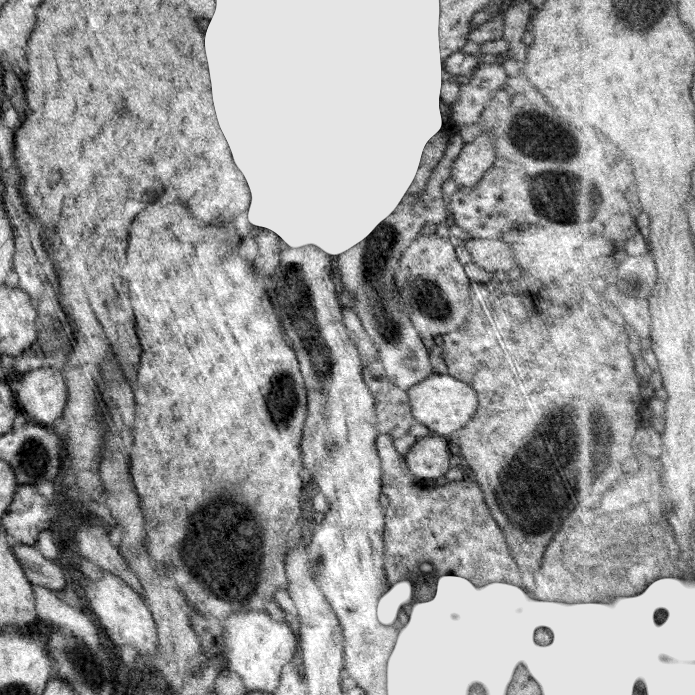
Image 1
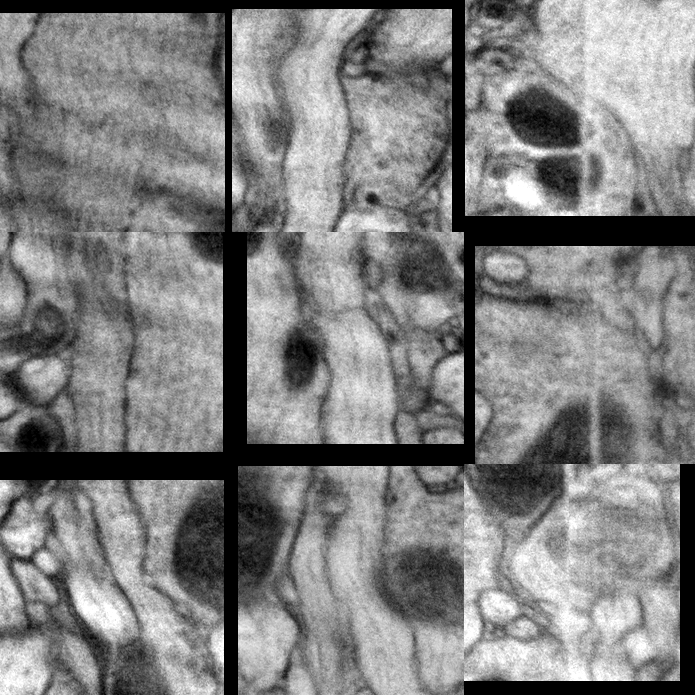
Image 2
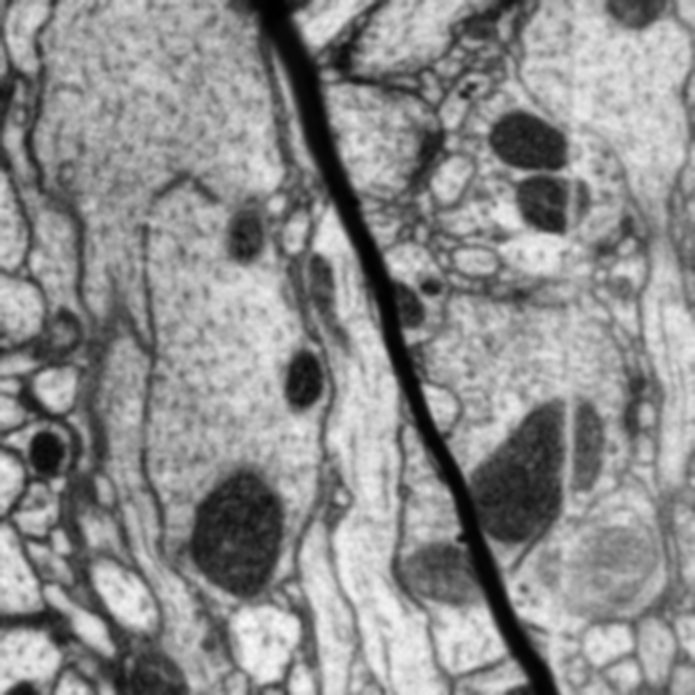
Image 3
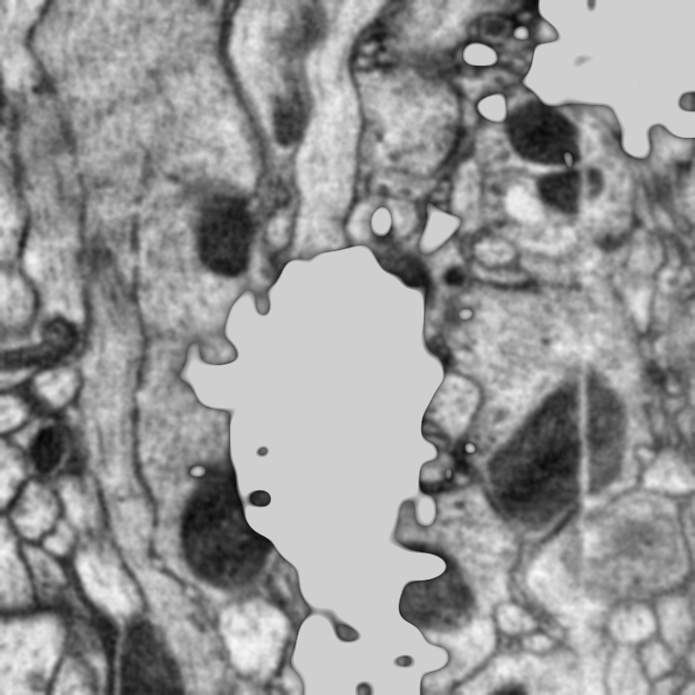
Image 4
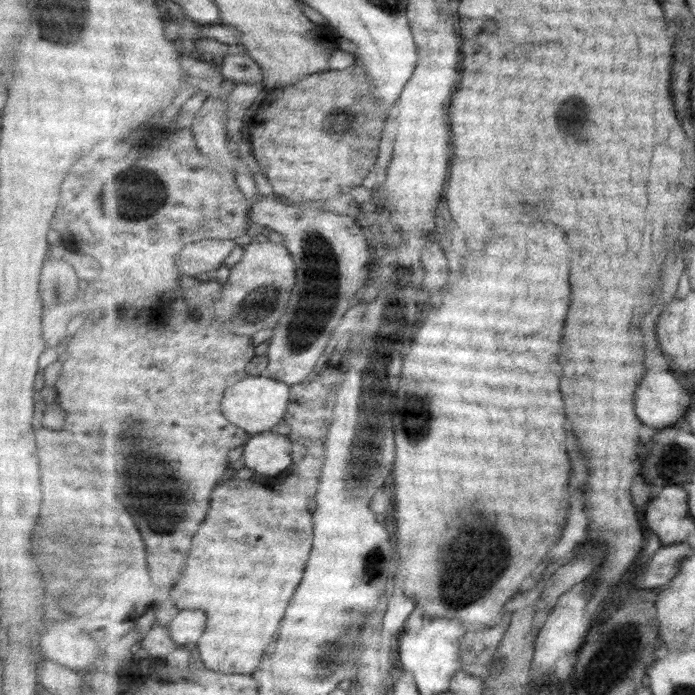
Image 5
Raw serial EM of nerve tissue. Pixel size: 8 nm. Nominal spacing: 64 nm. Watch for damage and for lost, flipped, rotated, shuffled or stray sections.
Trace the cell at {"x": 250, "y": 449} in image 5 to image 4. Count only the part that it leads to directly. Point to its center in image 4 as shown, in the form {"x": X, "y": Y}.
{"x": 431, "y": 467}

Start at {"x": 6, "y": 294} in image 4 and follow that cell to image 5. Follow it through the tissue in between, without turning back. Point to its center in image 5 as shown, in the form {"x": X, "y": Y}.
{"x": 689, "y": 330}

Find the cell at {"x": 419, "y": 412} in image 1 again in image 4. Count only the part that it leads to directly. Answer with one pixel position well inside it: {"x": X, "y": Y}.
{"x": 450, "y": 401}

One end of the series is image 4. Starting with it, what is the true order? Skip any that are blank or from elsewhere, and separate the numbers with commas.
4, 2, 3, 1, 5

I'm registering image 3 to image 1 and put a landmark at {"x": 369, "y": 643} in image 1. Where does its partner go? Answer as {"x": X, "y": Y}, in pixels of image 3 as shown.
{"x": 384, "y": 637}

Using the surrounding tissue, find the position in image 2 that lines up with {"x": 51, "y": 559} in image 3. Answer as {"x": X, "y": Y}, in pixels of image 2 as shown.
{"x": 34, "y": 580}

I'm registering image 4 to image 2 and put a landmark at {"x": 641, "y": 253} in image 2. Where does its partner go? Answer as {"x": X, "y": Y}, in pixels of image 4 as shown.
{"x": 630, "y": 239}

